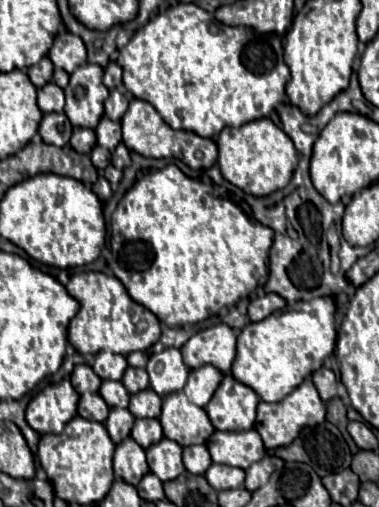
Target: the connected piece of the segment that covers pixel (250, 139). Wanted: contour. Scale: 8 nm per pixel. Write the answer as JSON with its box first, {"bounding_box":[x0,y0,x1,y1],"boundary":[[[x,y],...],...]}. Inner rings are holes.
{"bounding_box":[217,118,299,196],"boundary":[[[269,118],[253,120],[237,128],[225,128],[217,138],[217,148],[217,164],[223,178],[251,196],[269,196],[271,192],[285,188],[299,160],[299,154],[289,136],[285,136],[285,132],[277,128]]]}

